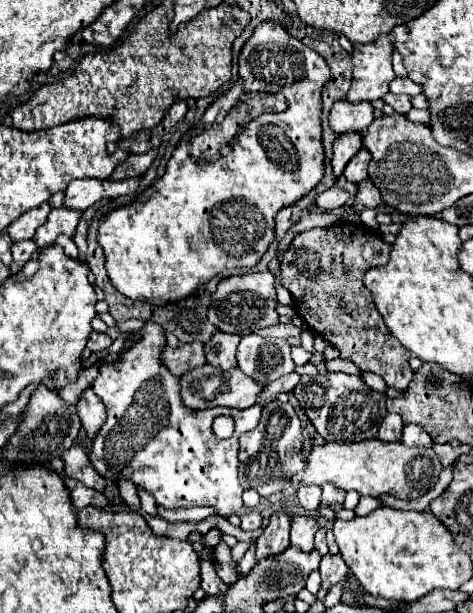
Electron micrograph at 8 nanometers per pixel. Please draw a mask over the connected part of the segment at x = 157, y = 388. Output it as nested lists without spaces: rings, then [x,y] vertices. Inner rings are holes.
[[[145,322],[141,330],[143,340],[129,348],[123,356],[119,356],[111,364],[103,364],[99,368],[99,376],[93,380],[93,392],[103,400],[107,408],[107,422],[99,430],[97,438],[93,440],[91,450],[91,464],[93,468],[107,480],[133,480],[137,486],[143,486],[147,492],[155,496],[155,502],[163,508],[193,508],[193,506],[213,506],[219,510],[223,518],[237,514],[243,506],[241,494],[243,488],[239,484],[239,434],[253,430],[261,420],[261,406],[251,406],[247,410],[187,410],[179,402],[179,378],[167,374],[163,364],[159,362],[159,350],[165,346],[163,328],[155,322]],[[215,416],[231,416],[235,420],[235,432],[229,440],[219,440],[211,424]]]

